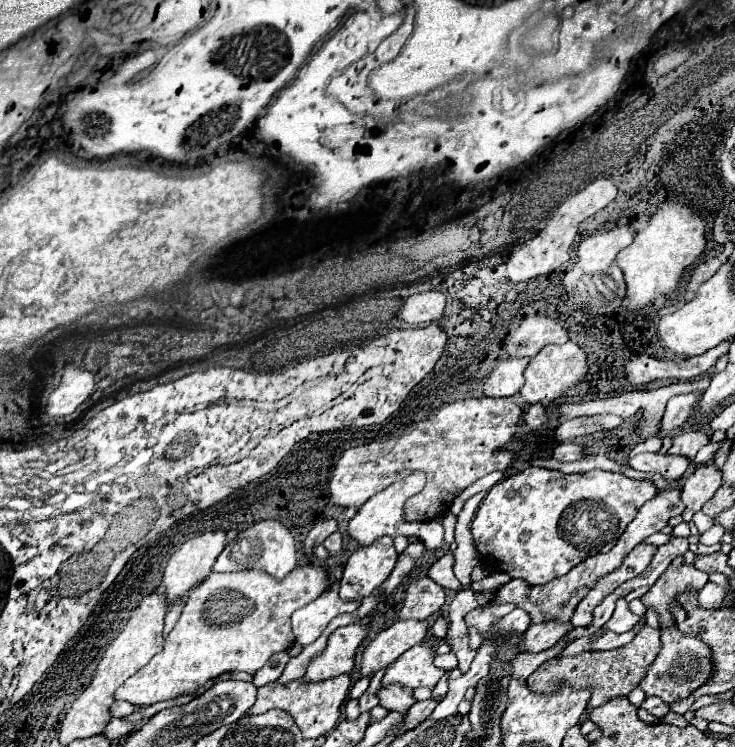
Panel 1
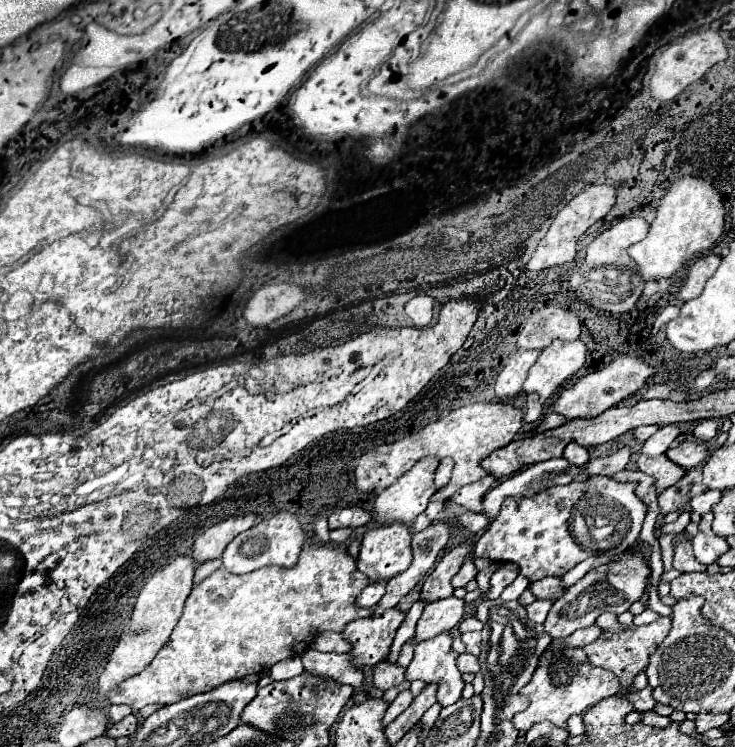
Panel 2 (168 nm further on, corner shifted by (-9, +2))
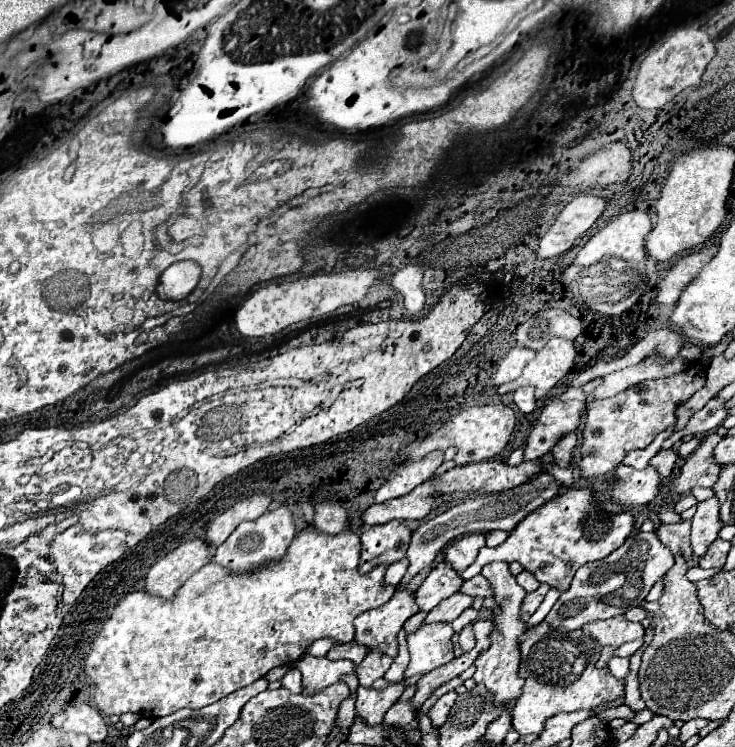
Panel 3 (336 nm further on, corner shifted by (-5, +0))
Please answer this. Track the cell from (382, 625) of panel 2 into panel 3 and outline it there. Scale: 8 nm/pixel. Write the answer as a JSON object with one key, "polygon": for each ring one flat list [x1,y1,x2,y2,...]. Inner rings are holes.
{"polygon":[[408,590,396,592,384,606,364,612,354,620,358,644,368,650,378,650,390,658,398,654,396,636,402,630,404,622,418,612,414,594]]}

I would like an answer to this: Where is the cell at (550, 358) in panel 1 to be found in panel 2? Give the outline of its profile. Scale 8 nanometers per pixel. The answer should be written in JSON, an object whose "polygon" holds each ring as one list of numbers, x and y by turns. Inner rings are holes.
{"polygon":[[554,340,548,348,544,348,528,370,528,378,524,382,524,392,536,392,542,402,548,400,556,388,576,374,586,360,586,346,582,340]]}

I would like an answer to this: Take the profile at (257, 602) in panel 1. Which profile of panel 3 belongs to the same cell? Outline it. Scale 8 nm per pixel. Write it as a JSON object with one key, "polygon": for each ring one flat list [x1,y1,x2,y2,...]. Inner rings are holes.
{"polygon":[[302,530,292,540,282,562,268,564,266,570,232,574,218,564,206,564,198,574,186,580,174,600,154,598,144,590,126,594,104,620,104,626,86,656,84,670,96,682,96,706,108,716,132,712,146,718,166,716,180,708,202,708,252,684,276,666,300,660,318,638,334,638,338,642,354,640,352,620,370,608,386,604,396,590,382,588,384,566,370,574,360,574,358,558,358,534,346,530,328,536,318,530]]}

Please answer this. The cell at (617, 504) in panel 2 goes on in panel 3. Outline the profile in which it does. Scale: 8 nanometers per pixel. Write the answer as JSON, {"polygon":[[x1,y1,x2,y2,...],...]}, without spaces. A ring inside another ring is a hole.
{"polygon":[[570,488,562,496,550,500,546,506,530,512,496,548,484,546,478,552,478,558,462,572,462,578,468,580,476,576,490,562,520,562,526,572,534,574,538,582,546,582,558,590,570,586,574,572,590,562,608,556,612,550,624,544,624,540,634,530,632,512,606,512,596,500,594,490,590,488]]}

